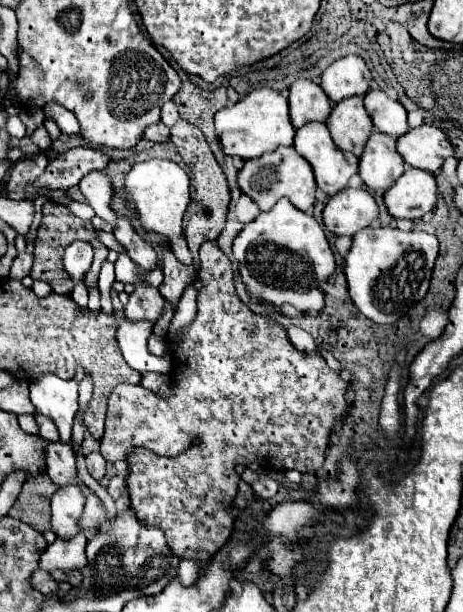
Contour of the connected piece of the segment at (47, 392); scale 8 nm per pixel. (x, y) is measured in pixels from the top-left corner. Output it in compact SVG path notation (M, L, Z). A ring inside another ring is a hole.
M42 375L30 383L30 401L36 413L52 419L60 433L60 443L70 443L72 421L78 411L78 381Z

